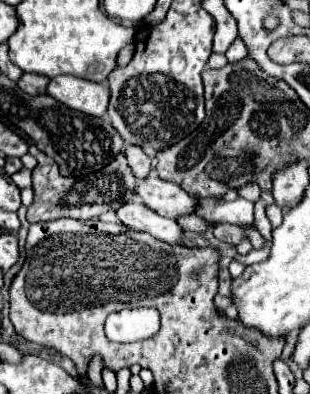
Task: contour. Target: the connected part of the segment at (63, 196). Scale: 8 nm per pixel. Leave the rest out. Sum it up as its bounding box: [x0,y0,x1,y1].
[28,145,136,223]

